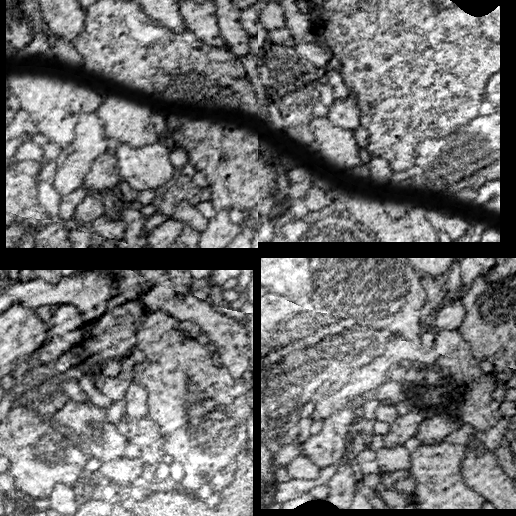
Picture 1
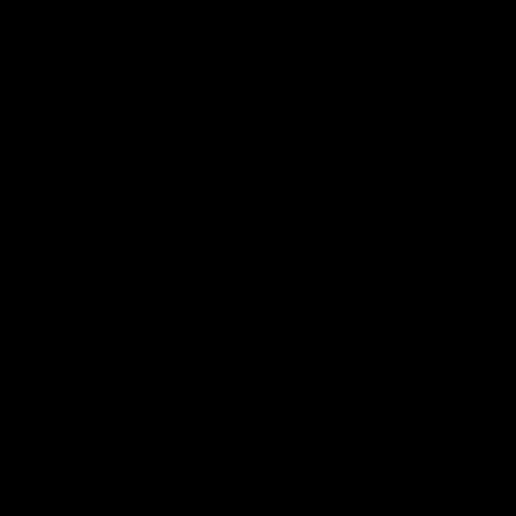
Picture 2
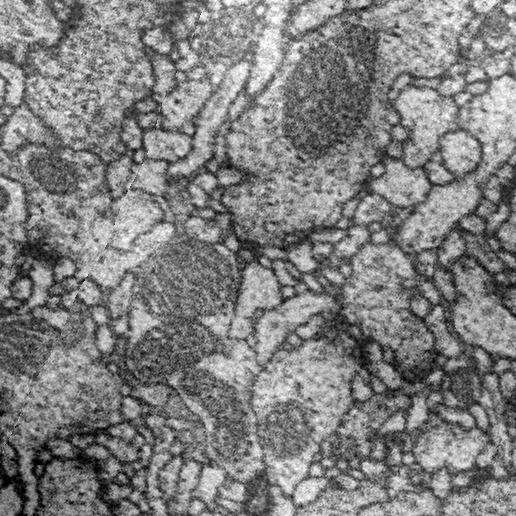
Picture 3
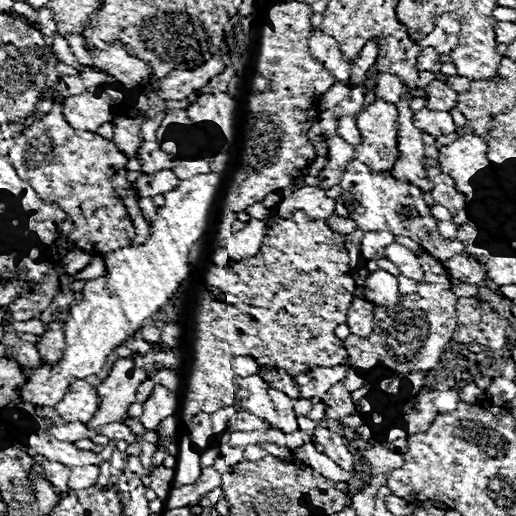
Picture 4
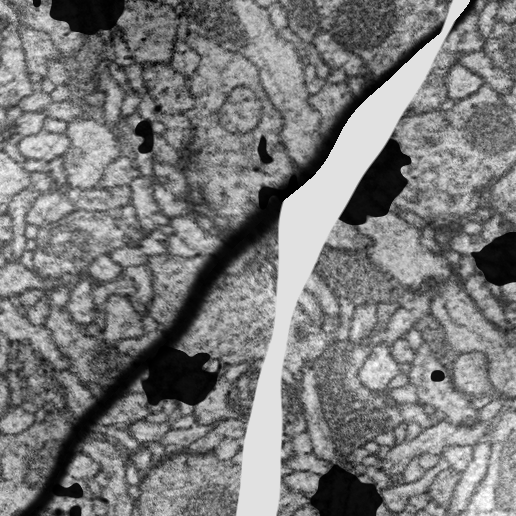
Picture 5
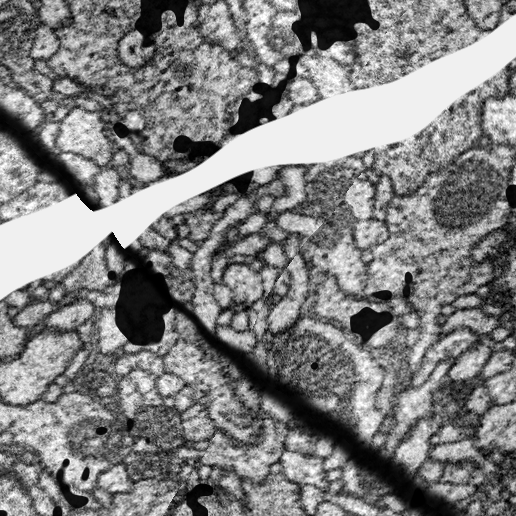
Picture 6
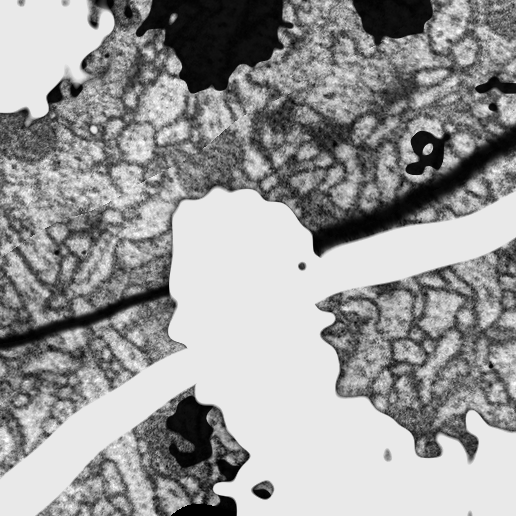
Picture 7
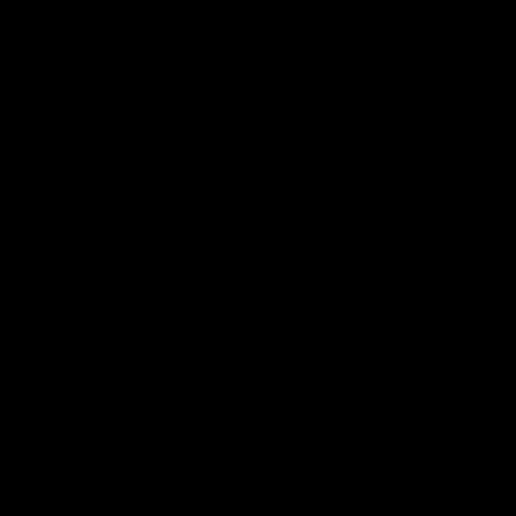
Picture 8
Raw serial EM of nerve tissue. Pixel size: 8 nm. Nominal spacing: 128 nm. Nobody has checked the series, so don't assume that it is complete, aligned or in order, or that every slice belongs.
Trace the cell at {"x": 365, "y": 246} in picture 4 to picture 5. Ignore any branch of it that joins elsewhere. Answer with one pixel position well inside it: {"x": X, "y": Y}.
{"x": 106, "y": 269}

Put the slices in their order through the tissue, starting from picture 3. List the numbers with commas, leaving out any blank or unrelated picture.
3, 1, 6, 7, 5, 4

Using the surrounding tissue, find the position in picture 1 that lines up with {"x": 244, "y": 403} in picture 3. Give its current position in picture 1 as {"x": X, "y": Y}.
{"x": 267, "y": 393}

